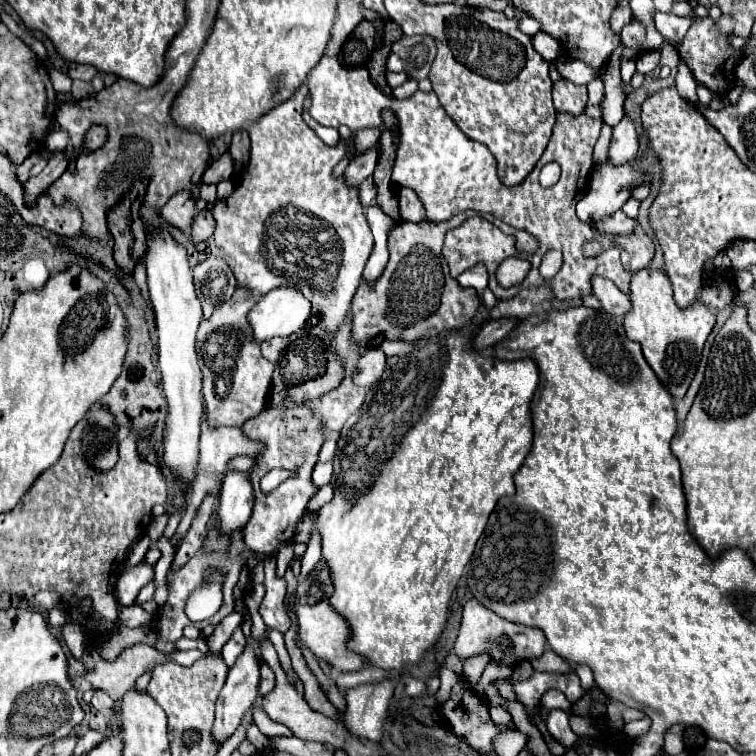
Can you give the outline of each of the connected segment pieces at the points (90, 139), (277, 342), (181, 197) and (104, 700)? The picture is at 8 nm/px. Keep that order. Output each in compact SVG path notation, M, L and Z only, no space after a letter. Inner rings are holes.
M100 126L92 128L88 132L88 136L86 136L86 150L96 150L98 146L104 144L104 138L106 138L106 130L104 128L100 128Z
M274 338L270 342L262 342L262 356L270 362L278 362L282 352L286 348L286 340L284 338Z
M178 192L176 196L170 198L170 202L162 208L160 214L170 226L174 226L178 230L188 230L192 226L194 212L196 212L196 206L194 206L192 194L190 192Z
M92 688L92 690L94 690L92 706L98 708L106 718L110 718L112 710L114 710L114 700L108 694L104 694L104 690L100 690L100 688Z

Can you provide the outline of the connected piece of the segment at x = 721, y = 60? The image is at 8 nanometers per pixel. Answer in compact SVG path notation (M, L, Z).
M676 2L674 12L676 12L678 16L686 16L686 18L692 20L692 26L690 26L690 30L688 30L688 34L686 34L686 40L684 40L684 44L680 46L680 54L682 54L682 58L686 60L688 68L692 70L694 78L698 80L698 84L710 88L714 94L726 94L726 92L730 90L730 86L734 84L734 68L736 68L736 64L740 62L740 58L742 58L742 52L736 50L736 48L732 48L732 46L726 42L726 36L732 34L732 30L734 30L732 18L722 16L720 22L716 24L716 22L712 22L710 18L700 18L700 16L696 16L696 12L694 12L686 2Z

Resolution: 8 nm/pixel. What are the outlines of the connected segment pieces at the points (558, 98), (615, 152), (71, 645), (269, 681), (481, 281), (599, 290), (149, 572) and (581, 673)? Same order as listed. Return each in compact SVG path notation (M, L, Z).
M570 80L554 84L552 96L556 112L568 112L568 114L582 114L588 100L586 86L576 86Z
M624 116L612 132L612 142L608 148L608 162L614 162L614 166L632 162L636 156L636 150L638 150L638 136L634 130L634 124L630 118Z
M66 624L62 628L62 642L68 646L72 658L80 660L80 656L84 654L84 632L80 624Z
M258 660L258 664L260 664L260 686L258 686L260 692L258 694L266 696L268 692L274 690L274 672L270 670L270 666L266 662Z
M478 264L478 266L472 266L472 270L463 272L457 280L462 282L462 286L472 286L478 292L482 292L484 288L488 288L488 270L484 264Z
M602 276L594 278L594 282L592 282L592 294L600 300L602 308L608 314L624 316L630 310L630 298L628 298L628 294L620 292L608 278L602 278Z
M140 562L134 568L124 568L116 582L116 598L122 606L132 606L142 586L154 580L154 566Z
M576 666L576 670L574 670L574 672L578 674L578 678L580 678L580 684L582 684L582 688L584 688L584 690L590 690L590 688L594 686L592 672L590 672L586 666Z

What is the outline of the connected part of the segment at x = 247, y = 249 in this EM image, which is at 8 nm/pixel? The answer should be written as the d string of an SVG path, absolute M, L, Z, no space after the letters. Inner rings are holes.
M304 84L290 100L278 104L248 126L252 142L250 162L236 190L226 200L218 200L212 208L216 220L214 242L232 268L238 286L256 296L264 296L278 286L298 288L312 302L312 316L326 316L326 334L334 338L350 316L350 306L362 282L362 270L372 254L374 238L364 208L358 202L358 190L348 188L342 178L334 180L332 176L332 168L346 154L346 142L342 140L340 146L330 148L306 126L302 120L306 94L308 86Z

